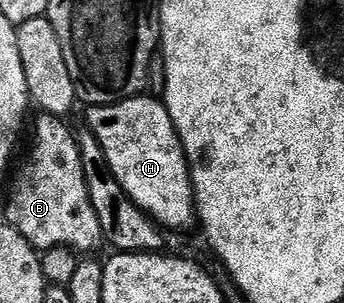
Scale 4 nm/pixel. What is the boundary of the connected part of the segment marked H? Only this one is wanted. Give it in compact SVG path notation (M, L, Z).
M145 98L125 99L105 107L90 106L87 127L103 145L107 165L111 165L111 173L123 185L127 197L166 232L185 231L198 222L189 159L164 102L160 98Z

